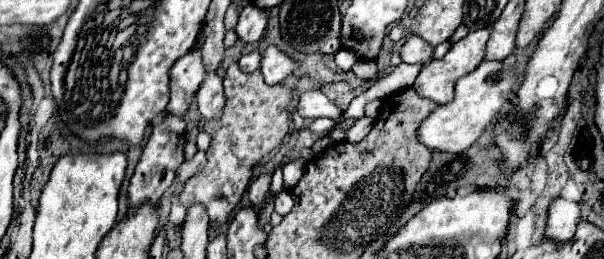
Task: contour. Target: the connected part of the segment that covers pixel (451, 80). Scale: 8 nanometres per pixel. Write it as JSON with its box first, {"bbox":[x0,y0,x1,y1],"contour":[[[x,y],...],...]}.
{"bbox":[414,28,490,104],"contour":[[[480,28],[480,30],[472,30],[468,32],[462,40],[454,42],[452,48],[448,50],[448,54],[440,60],[432,60],[428,64],[424,64],[424,68],[420,70],[416,82],[414,82],[414,90],[424,96],[424,98],[430,98],[434,100],[436,104],[446,104],[454,98],[454,86],[456,82],[470,74],[472,70],[478,68],[478,64],[484,60],[484,50],[486,50],[486,42],[488,42],[488,36],[490,36],[490,28]]]}

